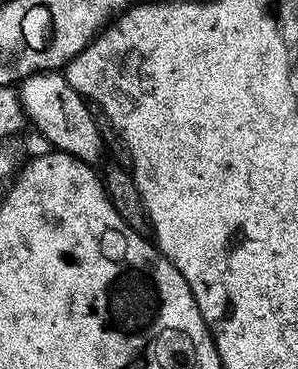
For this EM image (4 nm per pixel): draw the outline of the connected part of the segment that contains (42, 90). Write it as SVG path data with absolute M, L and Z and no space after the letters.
M53 71L29 76L18 85L17 91L26 119L35 123L36 130L51 143L48 145L52 149L68 152L70 156L84 160L89 165L98 165L99 155L103 152L103 136L95 121L96 113L78 88L69 86L66 75Z

